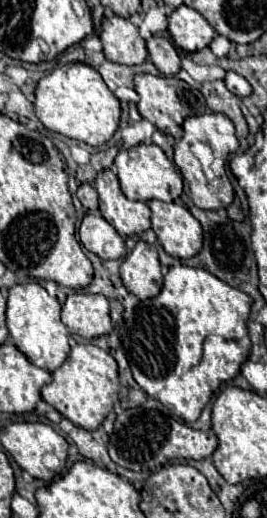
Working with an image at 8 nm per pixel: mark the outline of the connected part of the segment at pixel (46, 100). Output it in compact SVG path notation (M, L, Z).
M79 62L55 68L51 74L39 80L35 90L35 110L45 128L89 146L105 144L115 134L121 116L119 100L107 88L99 72Z

